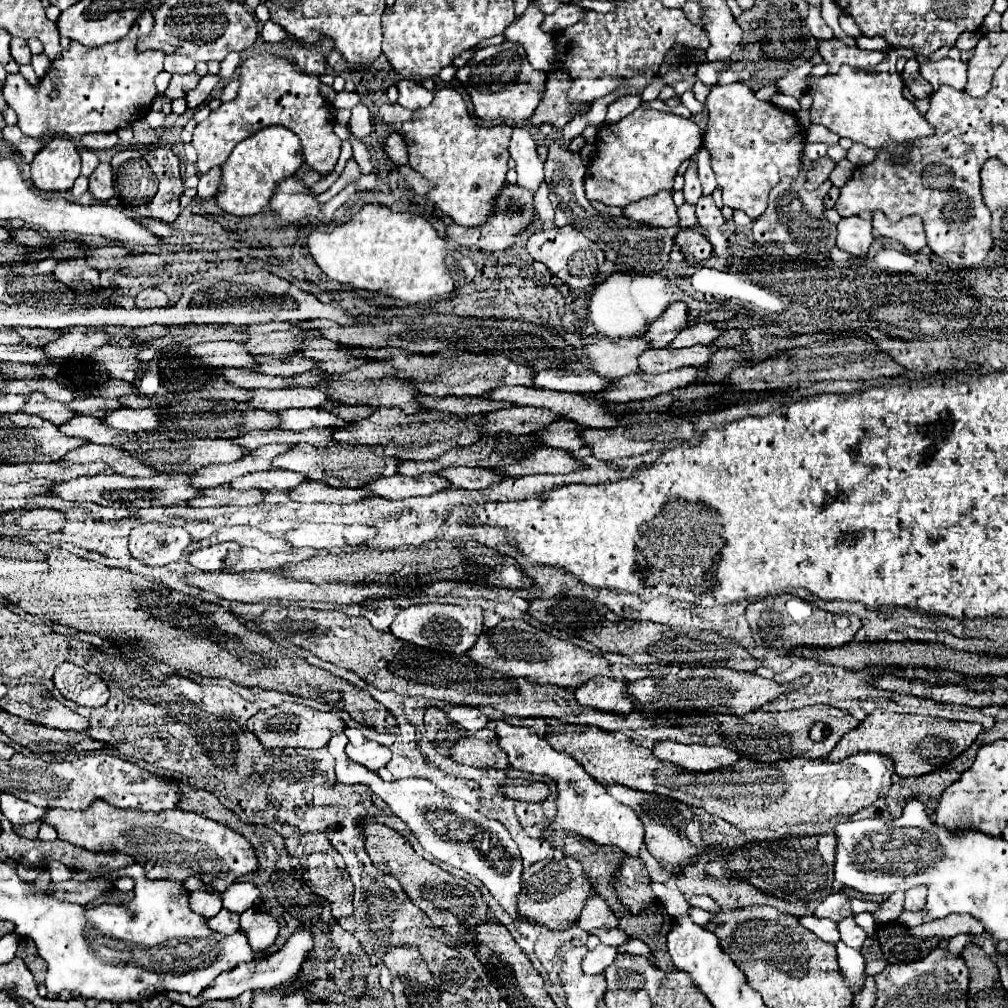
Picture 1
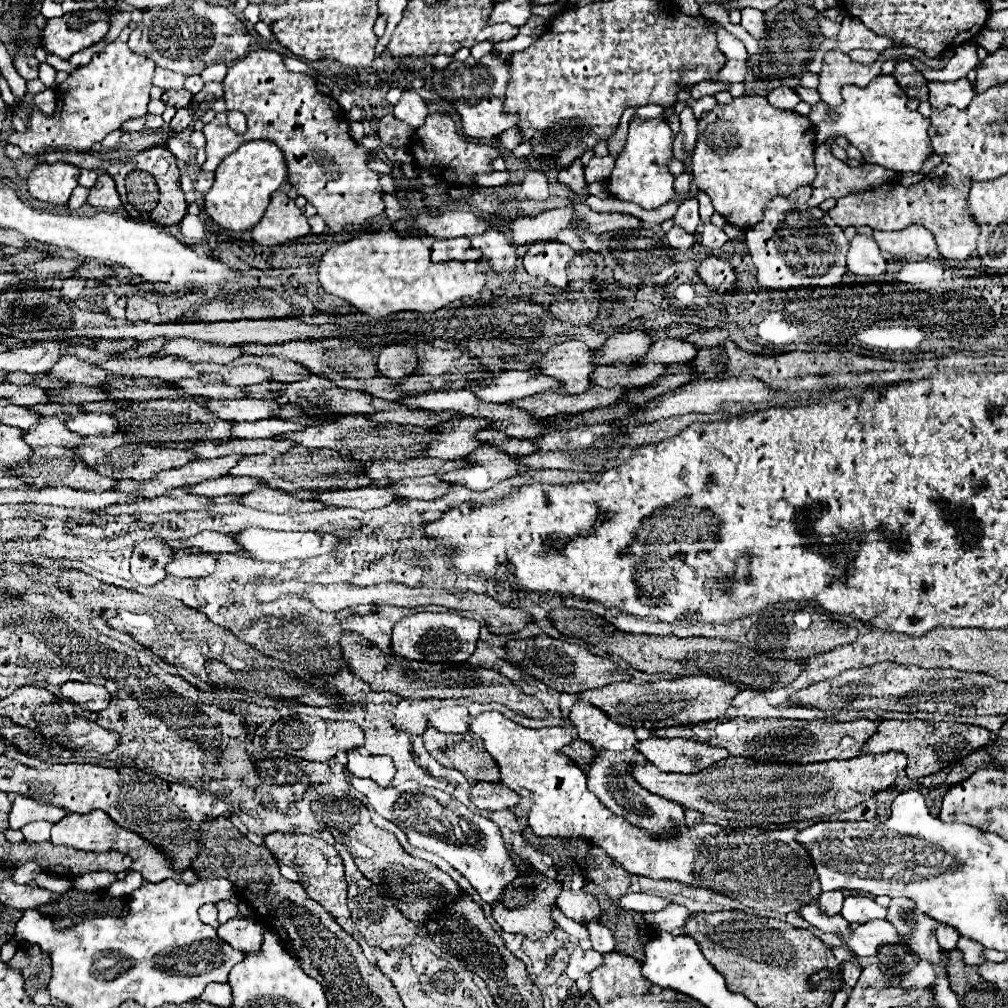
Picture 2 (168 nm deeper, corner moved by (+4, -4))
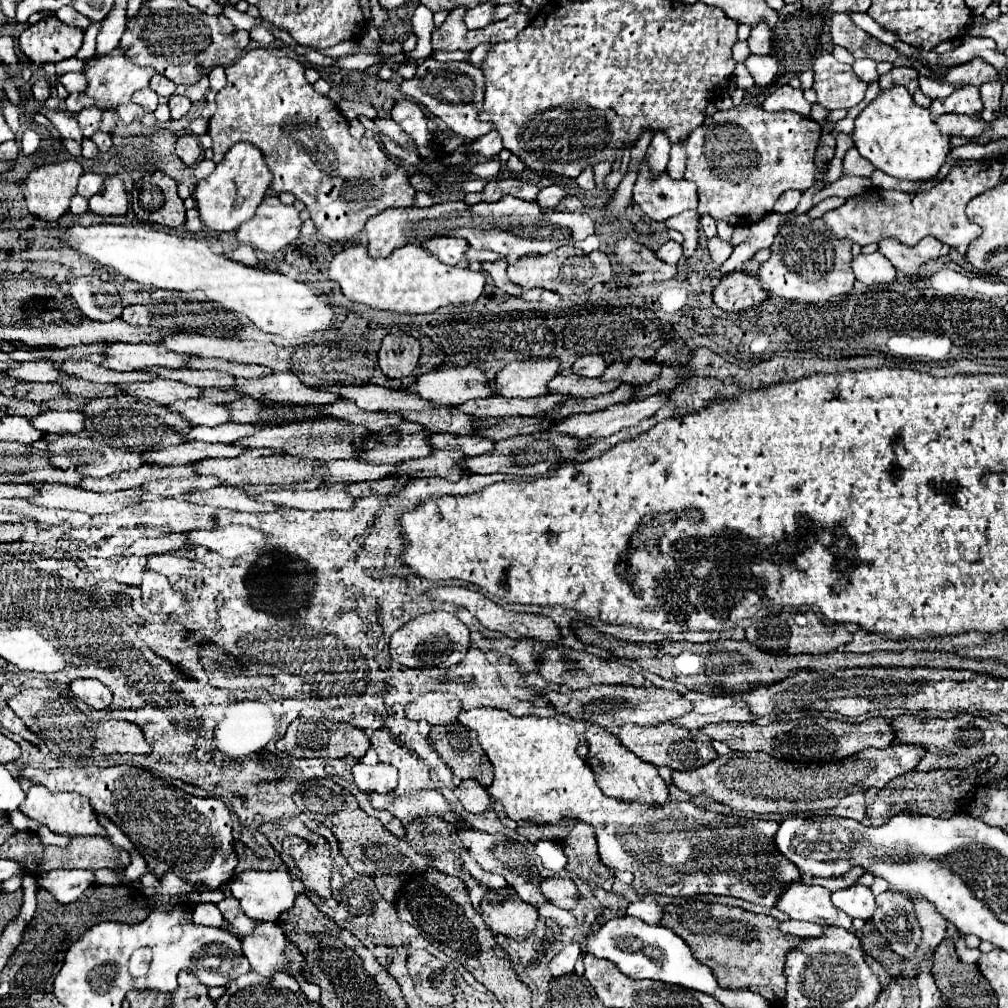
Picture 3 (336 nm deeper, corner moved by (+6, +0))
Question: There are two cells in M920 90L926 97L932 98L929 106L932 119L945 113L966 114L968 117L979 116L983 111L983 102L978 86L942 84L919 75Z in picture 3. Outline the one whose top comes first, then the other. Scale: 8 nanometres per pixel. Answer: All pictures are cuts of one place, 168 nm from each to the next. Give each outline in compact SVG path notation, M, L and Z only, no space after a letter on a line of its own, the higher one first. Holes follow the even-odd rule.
M919 75L920 90L926 97L935 98L947 98L953 93L958 85L942 84L932 80L932 78L926 78L926 76Z
M962 85L953 90L947 98L935 98L929 106L932 119L945 113L966 114L968 117L979 116L983 111L983 102L978 86Z

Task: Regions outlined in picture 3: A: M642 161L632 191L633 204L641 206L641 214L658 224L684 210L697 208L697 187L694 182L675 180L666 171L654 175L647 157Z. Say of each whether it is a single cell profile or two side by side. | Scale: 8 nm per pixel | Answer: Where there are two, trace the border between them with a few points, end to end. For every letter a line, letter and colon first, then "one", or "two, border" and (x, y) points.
A: one

